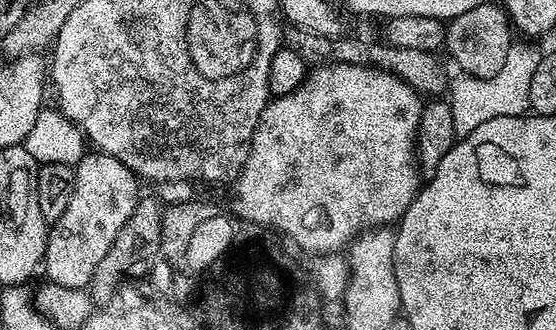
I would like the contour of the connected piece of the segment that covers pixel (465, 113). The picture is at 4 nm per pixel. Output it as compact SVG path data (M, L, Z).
M514 42L506 55L506 62L496 76L480 79L458 74L453 77L448 92L448 103L457 137L464 137L498 115L523 115L530 107L530 81L533 80L540 54L532 47Z

